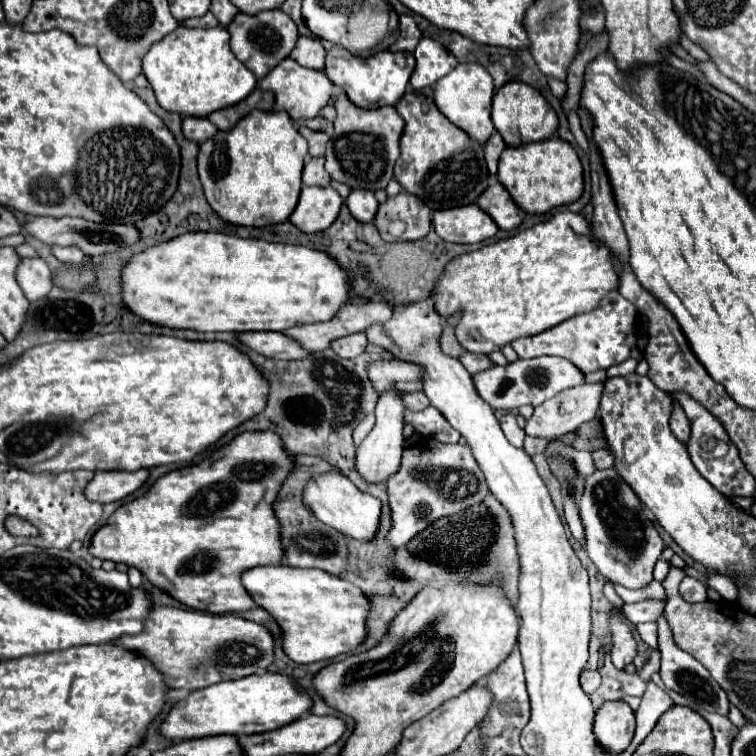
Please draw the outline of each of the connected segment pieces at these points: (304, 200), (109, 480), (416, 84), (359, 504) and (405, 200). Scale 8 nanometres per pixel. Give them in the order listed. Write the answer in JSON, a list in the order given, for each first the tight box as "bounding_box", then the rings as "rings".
[{"bounding_box":[290,186,344,234],"rings":[[[304,186],[298,206],[290,216],[290,222],[308,234],[326,230],[326,226],[330,226],[338,216],[342,204],[344,204],[342,196],[332,186],[326,188]]]},{"bounding_box":[84,470,150,504],"rings":[[[102,470],[94,476],[94,480],[86,486],[84,494],[90,500],[108,504],[126,498],[134,490],[138,490],[150,476],[150,470],[138,470],[138,472],[126,472],[126,470]]]},{"bounding_box":[410,38,458,90],"rings":[[[422,38],[414,56],[416,56],[416,68],[410,78],[410,86],[414,90],[422,90],[426,86],[436,84],[458,64],[454,54],[432,38]]]},{"bounding_box":[304,472,382,542],"rings":[[[330,472],[312,478],[304,490],[304,504],[312,510],[312,514],[324,522],[326,526],[336,528],[344,536],[350,536],[360,542],[372,542],[380,528],[382,502],[376,496],[360,492],[346,476],[340,472]]]},{"bounding_box":[374,190,430,242],"rings":[[[400,190],[378,206],[374,226],[386,242],[420,240],[430,230],[430,208],[414,194]]]}]

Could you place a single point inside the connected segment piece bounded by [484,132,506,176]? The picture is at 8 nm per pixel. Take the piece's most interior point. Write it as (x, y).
(493, 148)

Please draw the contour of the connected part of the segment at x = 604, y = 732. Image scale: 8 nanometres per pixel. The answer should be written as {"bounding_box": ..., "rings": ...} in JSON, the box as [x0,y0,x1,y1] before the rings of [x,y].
{"bounding_box":[594,702,634,754],"rings":[[[604,702],[596,712],[594,736],[604,750],[610,754],[622,754],[634,736],[634,712],[626,702]]]}

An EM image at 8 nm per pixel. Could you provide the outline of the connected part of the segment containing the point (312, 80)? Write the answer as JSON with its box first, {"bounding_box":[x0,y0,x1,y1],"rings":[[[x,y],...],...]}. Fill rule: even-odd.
{"bounding_box":[260,58,334,120],"rings":[[[292,58],[282,60],[274,70],[270,70],[270,74],[260,80],[260,88],[274,92],[274,94],[276,94],[274,110],[284,110],[284,112],[288,112],[292,120],[318,116],[320,110],[326,106],[326,102],[328,102],[328,100],[332,98],[332,94],[334,94],[334,84],[328,80],[326,72],[312,70],[312,68],[304,68],[304,66],[300,66],[298,62],[294,62]]]}

